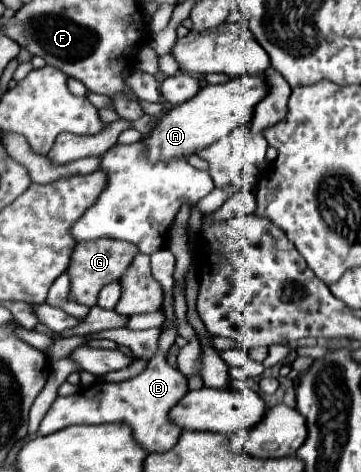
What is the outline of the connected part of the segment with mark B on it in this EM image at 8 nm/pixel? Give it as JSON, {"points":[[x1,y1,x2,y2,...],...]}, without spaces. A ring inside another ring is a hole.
{"points":[[174,316,170,328,166,328,160,336,158,354,146,364,142,374,130,380,124,380,124,382,102,382,100,380,92,384,90,388,84,388,72,396,66,396,66,398,58,396,56,402,46,412,38,434,46,436,66,426,72,426,72,424,126,424,132,428,134,440,146,452,152,454,152,452,170,450,176,444,182,430,168,420,168,410,188,392,186,378,178,370,168,366,166,362,166,352,174,344,176,338,178,338,178,326,176,326,176,316]]}

